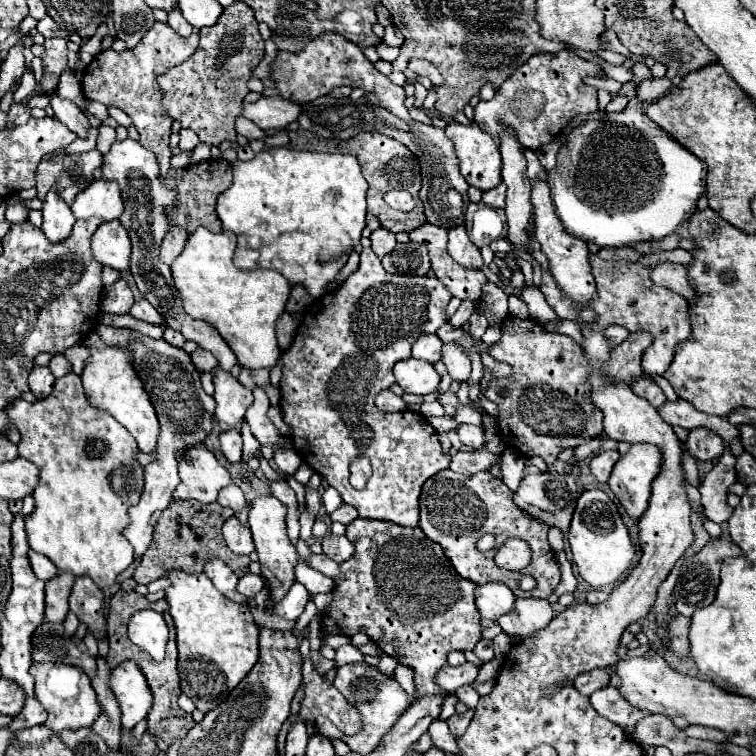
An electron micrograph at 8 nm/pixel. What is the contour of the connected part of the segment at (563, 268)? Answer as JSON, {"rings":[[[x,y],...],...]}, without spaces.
{"rings":[[[533,179],[531,185],[533,185],[531,203],[533,203],[533,209],[535,209],[535,239],[541,243],[541,251],[549,257],[551,273],[553,273],[555,281],[579,307],[579,319],[583,323],[593,323],[595,321],[595,311],[589,309],[589,301],[595,297],[595,281],[593,281],[593,275],[591,275],[587,245],[583,243],[583,239],[575,239],[573,235],[567,235],[567,229],[563,227],[563,223],[559,223],[555,207],[551,203],[547,181]]]}

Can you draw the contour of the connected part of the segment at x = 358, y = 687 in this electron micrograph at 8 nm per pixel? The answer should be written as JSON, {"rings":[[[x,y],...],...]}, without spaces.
{"rings":[[[365,663],[339,667],[333,685],[343,693],[343,697],[345,697],[351,705],[355,705],[355,707],[359,709],[359,713],[361,713],[361,717],[363,717],[363,731],[357,733],[357,735],[353,735],[353,737],[345,737],[327,717],[323,716],[319,716],[319,719],[315,719],[316,727],[319,729],[321,735],[333,737],[333,739],[341,739],[341,741],[345,741],[345,743],[349,745],[351,751],[361,753],[361,755],[369,755],[369,753],[377,747],[379,739],[381,739],[387,731],[391,731],[391,727],[397,723],[399,715],[403,715],[403,713],[407,711],[407,707],[413,703],[413,697],[411,697],[409,693],[405,693],[405,691],[401,689],[401,685],[399,685],[393,677],[387,677],[387,675],[383,675],[379,669],[373,669],[373,667],[365,665]]]}

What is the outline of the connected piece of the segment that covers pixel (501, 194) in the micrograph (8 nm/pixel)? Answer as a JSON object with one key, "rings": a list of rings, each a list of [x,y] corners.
{"rings":[[[503,183],[495,189],[489,189],[483,193],[483,203],[493,207],[493,209],[503,209],[503,203],[505,203],[505,187]]]}

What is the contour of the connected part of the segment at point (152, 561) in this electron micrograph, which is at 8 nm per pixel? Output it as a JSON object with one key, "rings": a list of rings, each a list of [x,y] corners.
{"rings":[[[171,501],[167,511],[163,511],[161,519],[155,525],[153,543],[147,549],[147,553],[141,557],[141,563],[137,565],[133,579],[137,583],[149,585],[151,581],[165,577],[169,571],[187,571],[189,575],[201,573],[203,563],[209,557],[223,559],[233,571],[245,569],[251,559],[247,555],[231,553],[231,549],[225,545],[221,535],[221,527],[231,515],[235,515],[235,511],[221,507],[219,503],[205,505],[199,501]]]}

